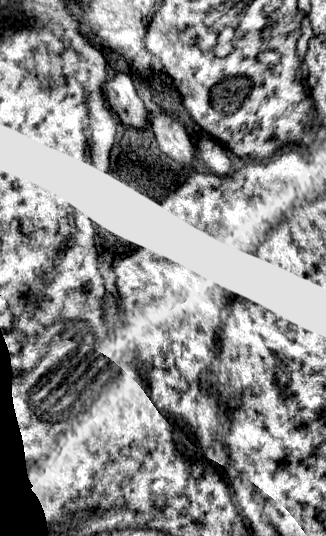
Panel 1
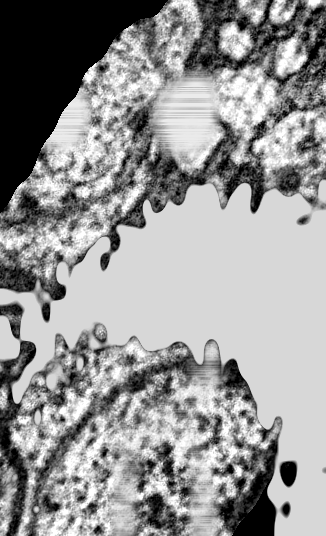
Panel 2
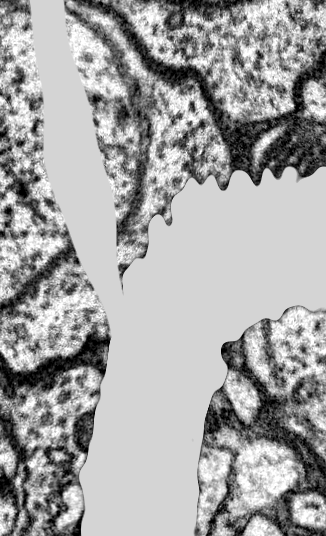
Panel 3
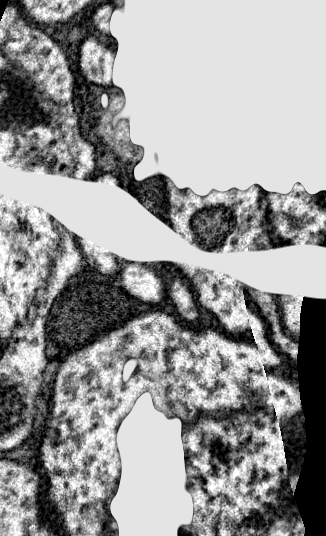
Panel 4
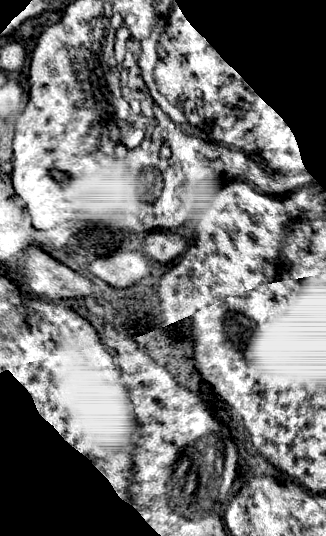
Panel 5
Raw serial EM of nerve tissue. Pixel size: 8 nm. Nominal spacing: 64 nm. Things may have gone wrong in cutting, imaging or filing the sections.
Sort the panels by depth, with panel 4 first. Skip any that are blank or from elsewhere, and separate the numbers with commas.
4, 1, 3, 5, 2

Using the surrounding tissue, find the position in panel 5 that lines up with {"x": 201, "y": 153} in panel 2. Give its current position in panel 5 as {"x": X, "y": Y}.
{"x": 52, "y": 272}

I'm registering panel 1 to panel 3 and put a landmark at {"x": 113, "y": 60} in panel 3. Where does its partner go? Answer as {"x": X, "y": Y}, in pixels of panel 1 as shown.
{"x": 256, "y": 498}

